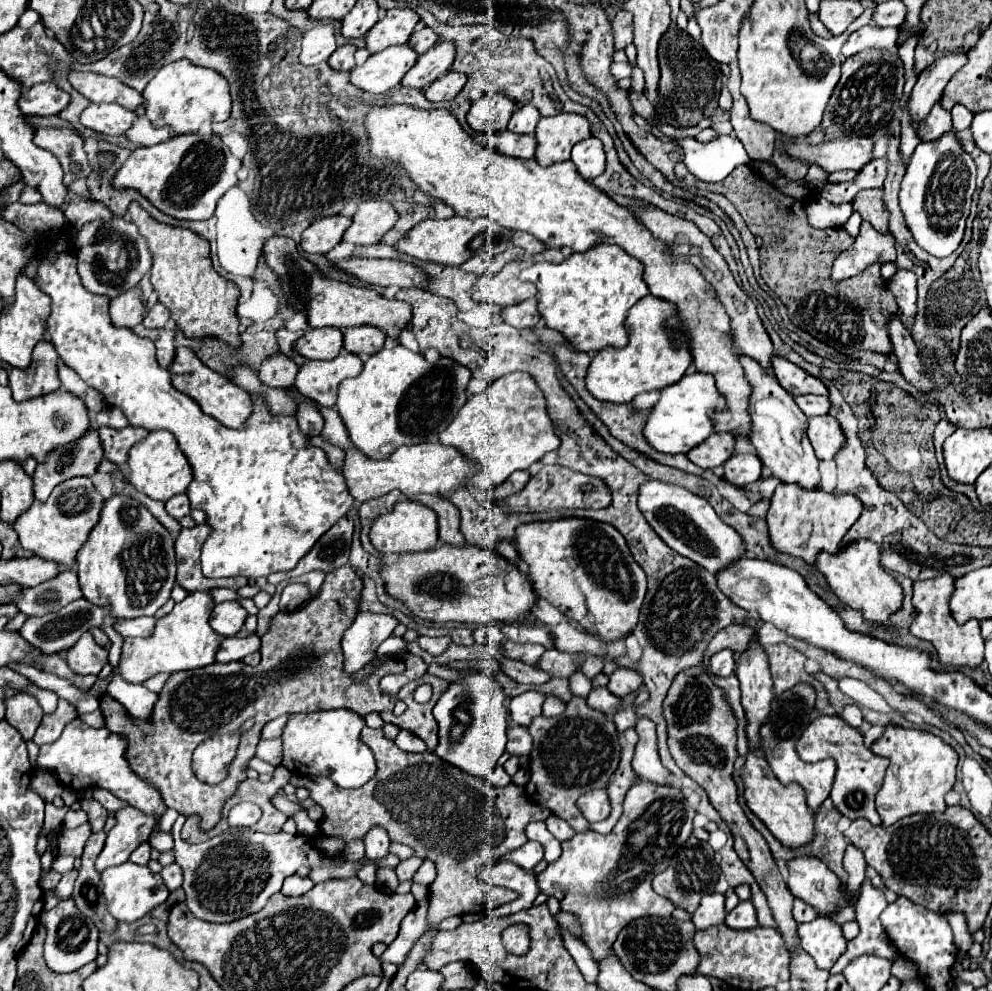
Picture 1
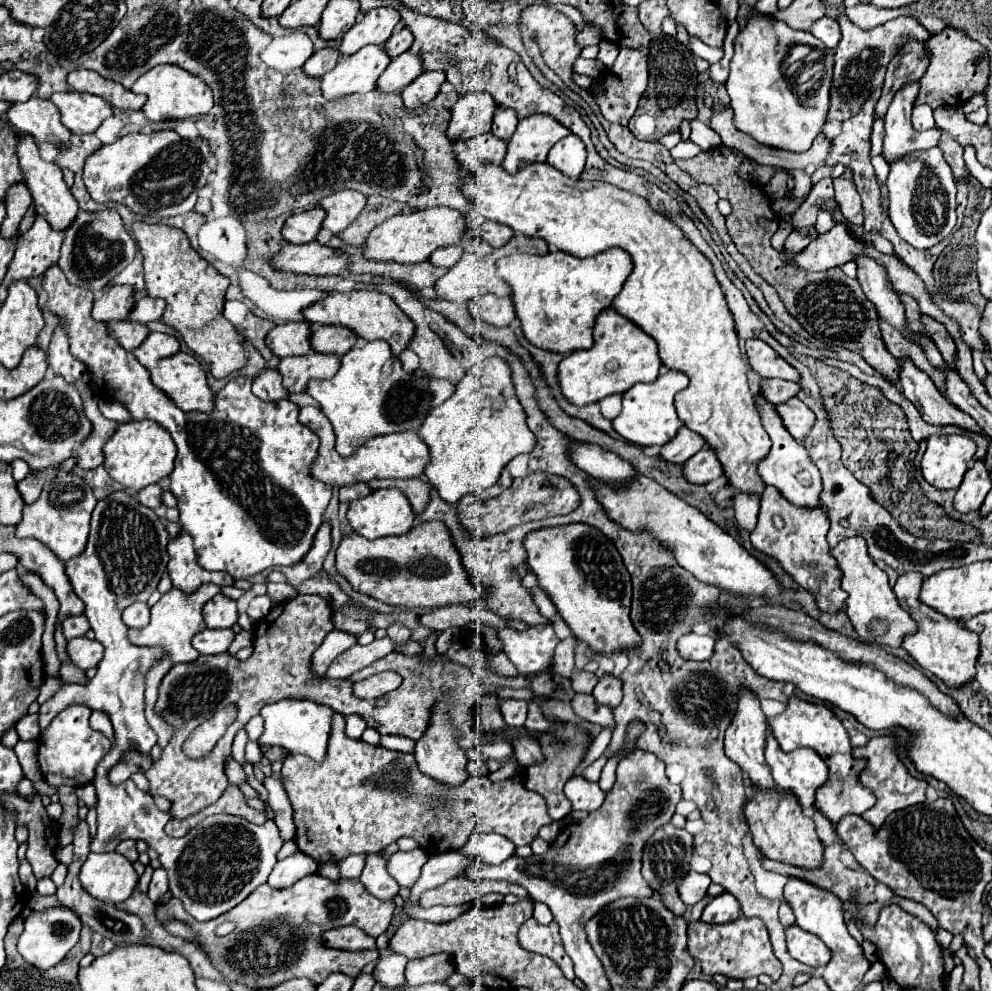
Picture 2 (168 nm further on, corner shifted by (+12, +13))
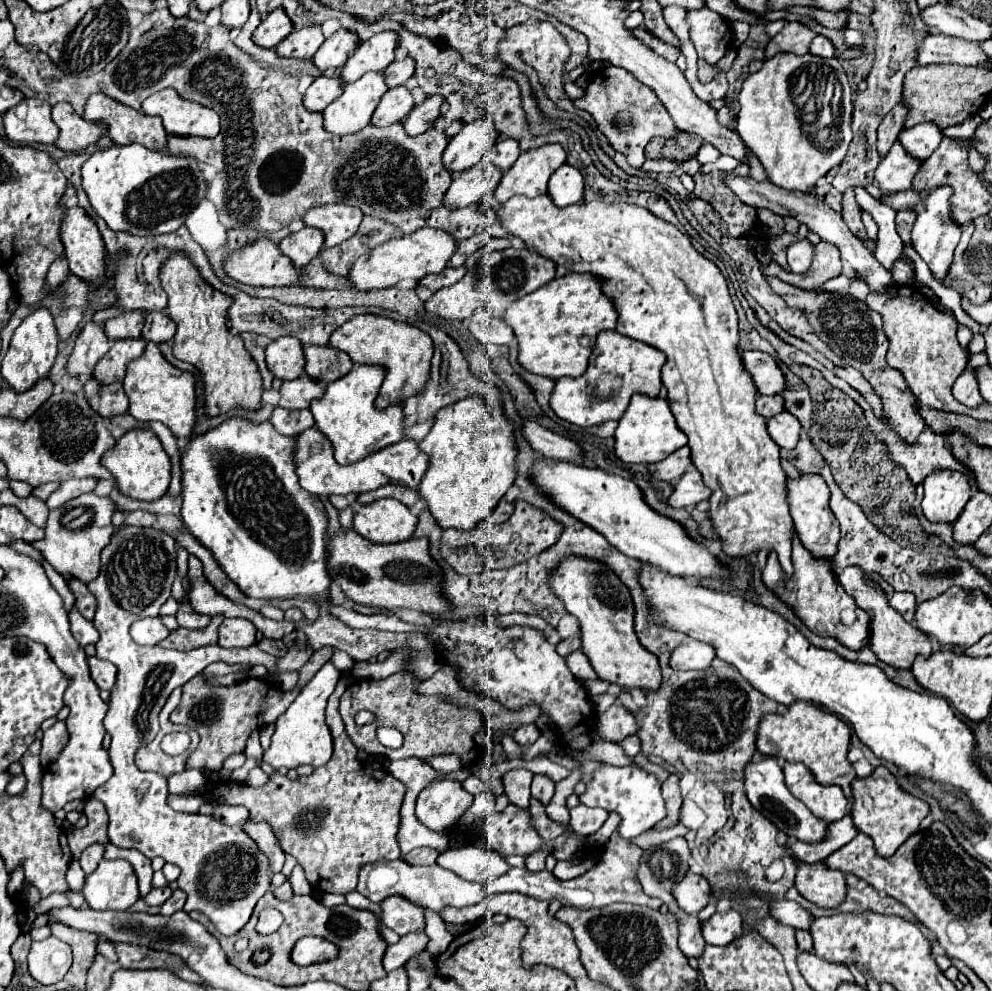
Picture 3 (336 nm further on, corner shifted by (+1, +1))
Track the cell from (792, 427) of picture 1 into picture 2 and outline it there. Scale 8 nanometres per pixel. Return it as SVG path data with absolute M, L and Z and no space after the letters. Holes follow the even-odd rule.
M759 392L755 394L755 404L757 404L757 412L761 416L763 428L773 442L767 458L763 458L763 462L759 462L759 466L757 466L761 480L765 484L775 486L791 504L809 506L809 508L817 506L819 492L821 492L821 476L819 476L817 466L811 462L807 450L795 438L791 438L791 434L787 434L779 414L775 414L775 406L771 406L771 402L767 402L767 398L763 398L763 394L759 394Z

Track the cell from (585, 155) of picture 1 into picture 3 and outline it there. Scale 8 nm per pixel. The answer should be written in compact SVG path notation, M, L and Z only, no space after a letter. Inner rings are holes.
M562 164L548 182L548 194L558 208L576 204L584 196L584 178L570 164Z

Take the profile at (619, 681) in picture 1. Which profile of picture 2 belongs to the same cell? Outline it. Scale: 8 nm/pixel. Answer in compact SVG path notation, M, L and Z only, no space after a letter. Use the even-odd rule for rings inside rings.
M605 674L605 676L599 678L599 684L595 686L593 696L595 696L597 702L615 708L621 702L621 690L623 690L621 680L613 674Z

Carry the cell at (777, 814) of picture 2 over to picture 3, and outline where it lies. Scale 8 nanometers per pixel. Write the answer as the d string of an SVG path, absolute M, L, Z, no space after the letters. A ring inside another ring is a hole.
M796 862L796 890L820 908L836 908L846 898L846 880L838 870L828 870L822 862Z

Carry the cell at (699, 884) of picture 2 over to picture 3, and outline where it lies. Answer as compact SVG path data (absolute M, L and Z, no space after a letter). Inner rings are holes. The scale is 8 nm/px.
M686 872L686 876L674 884L672 894L686 914L698 914L710 902L710 884L704 876Z

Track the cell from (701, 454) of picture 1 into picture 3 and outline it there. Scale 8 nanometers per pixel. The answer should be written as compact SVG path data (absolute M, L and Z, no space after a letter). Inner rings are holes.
M682 446L680 450L676 450L674 454L670 454L670 458L664 458L658 464L650 464L648 470L656 480L664 480L664 482L678 482L678 478L682 478L682 474L686 472L686 468L690 468L690 448Z

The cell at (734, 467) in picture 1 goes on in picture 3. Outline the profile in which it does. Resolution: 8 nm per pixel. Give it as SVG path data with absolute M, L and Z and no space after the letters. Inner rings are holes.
M692 466L686 470L686 474L674 484L672 494L668 496L668 506L674 508L686 508L686 506L696 506L698 502L706 500L710 496L710 490L704 486L702 476L698 470Z

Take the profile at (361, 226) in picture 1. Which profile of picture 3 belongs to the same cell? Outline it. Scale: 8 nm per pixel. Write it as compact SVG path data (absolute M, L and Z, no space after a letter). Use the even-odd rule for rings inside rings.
M324 204L324 206L316 206L310 212L306 212L302 216L302 222L306 226L322 230L324 246L332 248L332 246L342 244L350 236L354 236L362 218L364 218L364 214L354 206Z

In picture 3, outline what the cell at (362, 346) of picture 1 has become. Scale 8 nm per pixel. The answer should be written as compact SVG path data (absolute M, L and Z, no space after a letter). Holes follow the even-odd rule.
M304 346L304 360L304 372L322 384L346 376L354 366L348 354L342 354L342 350L334 350L332 346Z

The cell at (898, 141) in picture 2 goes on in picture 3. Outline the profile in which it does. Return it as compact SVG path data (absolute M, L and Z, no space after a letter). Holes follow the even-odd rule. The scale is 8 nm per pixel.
M896 142L892 150L888 152L888 156L880 160L874 174L874 180L878 182L880 192L882 192L880 198L908 190L912 186L912 178L918 172L918 168L920 168L918 160L908 156L902 144Z

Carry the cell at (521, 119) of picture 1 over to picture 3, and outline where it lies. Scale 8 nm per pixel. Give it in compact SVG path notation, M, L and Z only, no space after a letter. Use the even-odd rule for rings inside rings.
M502 138L498 140L492 150L486 154L490 166L494 168L500 168L500 170L508 170L520 156L520 148L518 148L518 142L514 142L512 138Z

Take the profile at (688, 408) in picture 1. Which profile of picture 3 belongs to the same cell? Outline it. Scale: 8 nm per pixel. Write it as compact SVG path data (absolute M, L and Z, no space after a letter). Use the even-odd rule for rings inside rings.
M642 394L632 396L624 416L618 420L614 432L614 456L624 464L652 464L664 460L674 450L686 446L686 434L676 426L668 400L648 398Z

